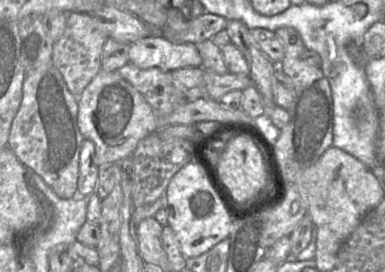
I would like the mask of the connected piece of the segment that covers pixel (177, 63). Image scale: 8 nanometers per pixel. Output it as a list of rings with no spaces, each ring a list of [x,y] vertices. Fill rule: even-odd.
[[[160,34],[130,43],[128,60],[142,69],[157,67],[164,71],[202,65],[196,43],[175,43]]]

